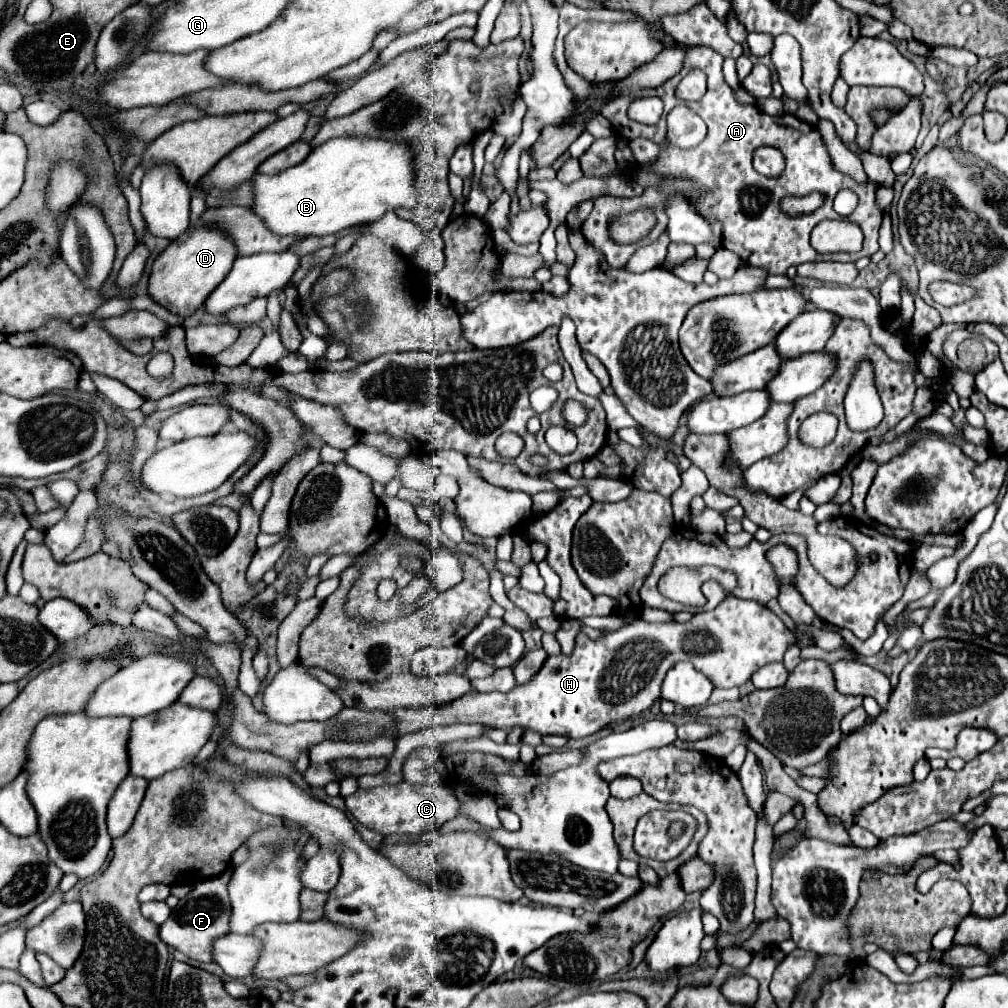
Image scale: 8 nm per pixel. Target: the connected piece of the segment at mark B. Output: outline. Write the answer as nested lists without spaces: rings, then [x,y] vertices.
[[[331,138],[319,148],[313,148],[309,158],[305,158],[299,166],[291,166],[289,170],[267,176],[255,174],[249,182],[253,186],[253,204],[251,210],[261,222],[277,236],[329,236],[337,234],[345,228],[367,226],[381,218],[387,210],[395,210],[399,206],[411,208],[415,206],[417,176],[411,166],[413,152],[405,142],[385,142],[377,138]]]

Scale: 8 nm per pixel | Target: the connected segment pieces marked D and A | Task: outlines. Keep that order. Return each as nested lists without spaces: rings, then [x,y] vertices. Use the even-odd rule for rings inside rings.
[[[203,226],[189,228],[185,234],[181,234],[181,238],[173,240],[153,262],[147,288],[149,296],[171,314],[189,318],[199,306],[203,306],[207,294],[211,294],[211,290],[223,282],[235,258],[235,246],[231,246],[231,240],[227,240],[221,230],[207,230]],[[175,254],[181,254],[181,274]]]
[[[707,46],[691,48],[685,60],[683,70],[665,82],[659,88],[645,90],[643,96],[659,96],[665,102],[665,112],[661,120],[655,126],[643,126],[639,122],[633,122],[627,116],[627,108],[631,104],[631,96],[613,98],[603,106],[603,116],[619,130],[633,130],[633,132],[649,132],[649,140],[663,146],[657,160],[647,166],[651,172],[655,172],[661,180],[669,182],[675,178],[691,180],[695,184],[701,184],[705,188],[705,194],[701,194],[697,200],[687,198],[687,202],[695,208],[695,212],[707,220],[717,220],[723,228],[723,248],[735,250],[735,254],[749,266],[763,266],[769,274],[787,274],[789,266],[799,266],[803,262],[819,262],[819,260],[837,260],[837,262],[855,262],[861,256],[871,256],[879,250],[877,244],[877,230],[881,224],[881,210],[875,206],[875,190],[877,184],[869,182],[865,186],[857,184],[849,176],[839,174],[829,160],[829,154],[825,150],[825,144],[821,140],[821,134],[817,128],[809,126],[807,122],[801,122],[799,118],[791,114],[783,114],[779,118],[763,114],[757,106],[741,106],[733,98],[733,90],[725,84],[723,78],[723,58],[715,54],[715,50],[707,50]],[[693,68],[699,68],[707,74],[707,94],[697,102],[689,104],[691,110],[695,110],[703,122],[707,124],[707,138],[689,150],[677,150],[667,144],[667,114],[679,104],[679,98],[675,98],[675,86],[683,80],[687,72]],[[759,144],[771,144],[779,148],[787,160],[787,168],[779,178],[767,178],[753,170],[751,158],[753,150]],[[839,190],[853,190],[859,196],[859,204],[855,212],[851,214],[851,222],[857,222],[865,234],[861,252],[833,252],[833,254],[819,254],[811,244],[809,236],[811,230],[821,222],[829,218],[839,218],[839,214],[833,210],[833,198]],[[811,192],[821,192],[825,196],[825,204],[815,210],[813,214],[801,214],[801,216],[789,216],[781,212],[781,200],[785,196],[807,196]]]

